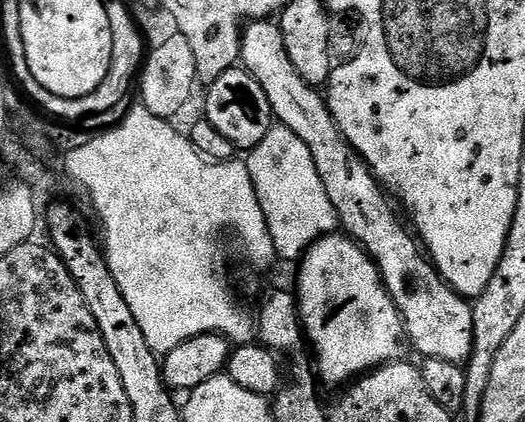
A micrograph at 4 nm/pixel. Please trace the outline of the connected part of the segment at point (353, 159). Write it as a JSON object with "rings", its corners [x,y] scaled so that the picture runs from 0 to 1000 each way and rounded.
{"rings":[[[514,45],[478,50],[463,66],[459,161],[480,175],[488,197],[495,197],[495,206],[503,206],[503,225],[510,225],[510,244],[518,254],[528,294],[560,313],[587,346],[587,358],[594,358],[594,386],[602,386],[602,405],[610,405],[610,434],[617,434],[617,453],[625,453],[625,472],[632,472],[632,491],[644,502],[650,540],[710,614],[747,718],[754,718],[758,744],[766,751],[766,770],[773,777],[773,808],[785,820],[787,834],[790,827],[792,834],[806,836],[806,848],[846,851],[870,865],[893,858],[903,820],[897,716],[886,704],[874,704],[863,680],[851,675],[848,661],[808,607],[798,573],[779,550],[773,555],[766,545],[756,509],[743,498],[745,479],[728,441],[720,436],[688,367],[655,329],[648,301],[640,301],[619,227],[600,204],[587,199],[564,168],[564,159],[556,159],[556,140],[549,140],[549,121],[541,111],[537,62],[524,52],[520,59],[518,52]]]}

